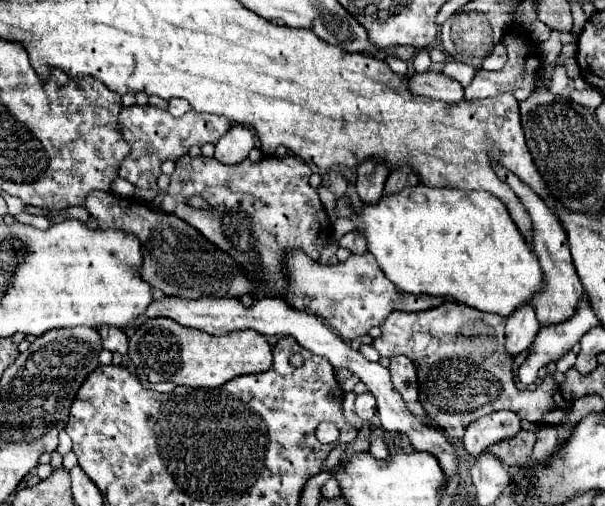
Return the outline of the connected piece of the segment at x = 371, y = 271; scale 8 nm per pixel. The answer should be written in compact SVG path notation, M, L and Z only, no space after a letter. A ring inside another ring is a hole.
M295 253L287 257L287 277L289 289L283 299L289 301L291 307L301 311L319 315L329 321L329 325L345 339L367 335L373 325L381 325L389 311L427 311L439 307L445 297L431 297L431 295L411 295L397 289L385 273L379 269L377 261L371 253L363 255L349 255L347 261L335 265L319 265L317 261L309 259L305 253Z

